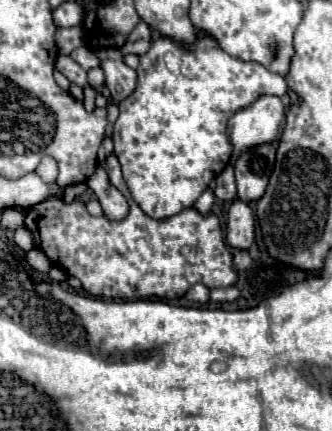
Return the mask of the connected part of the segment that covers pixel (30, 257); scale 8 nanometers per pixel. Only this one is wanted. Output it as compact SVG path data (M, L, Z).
M33 248L33 250L27 252L27 262L29 262L35 270L39 270L39 272L49 272L49 270L51 270L49 258L47 258L39 248Z

